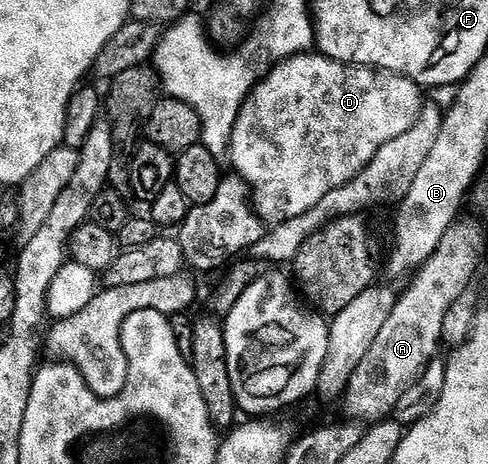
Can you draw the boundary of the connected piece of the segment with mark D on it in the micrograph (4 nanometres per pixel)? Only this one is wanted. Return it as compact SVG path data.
M295 53L282 61L276 62L272 67L275 68L264 79L260 78L255 83L250 95L247 96L246 102L243 103L239 118L232 130L229 148L231 147L231 163L239 170L236 171L238 178L242 179L253 192L254 210L264 220L270 221L272 219L271 223L276 225L283 223L289 218L295 218L309 209L313 209L331 190L353 181L369 165L383 145L388 144L395 137L400 137L401 134L414 125L425 99L424 96L419 96L422 95L421 88L403 75L394 75L388 71L377 71L373 67L352 67L349 63L338 63L332 59L326 59L324 55L318 53Z

